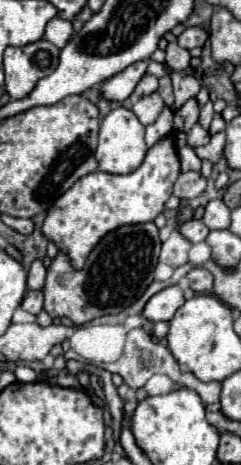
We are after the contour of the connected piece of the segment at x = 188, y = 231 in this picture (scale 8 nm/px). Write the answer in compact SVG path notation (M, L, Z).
M188 220L188 222L184 222L184 224L180 226L180 234L182 234L186 240L194 242L194 244L206 240L208 232L210 232L210 230L202 224L202 220Z

